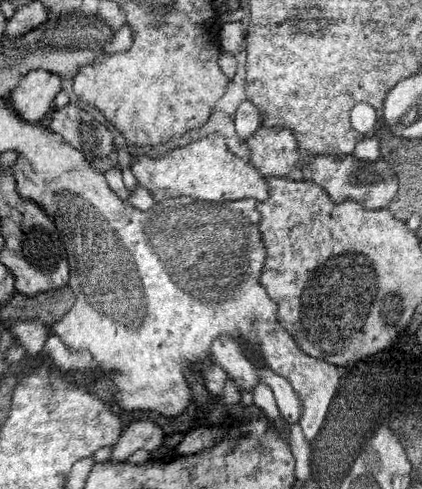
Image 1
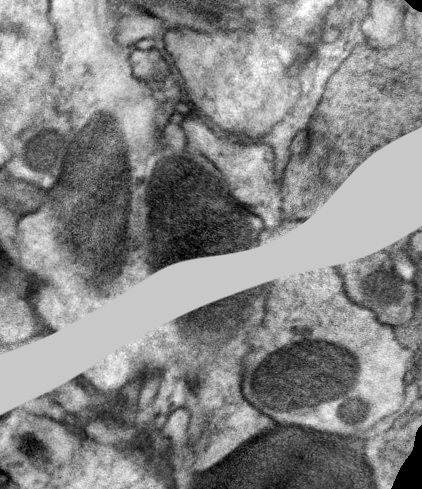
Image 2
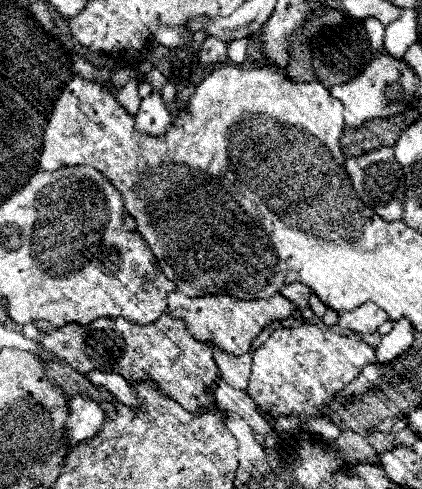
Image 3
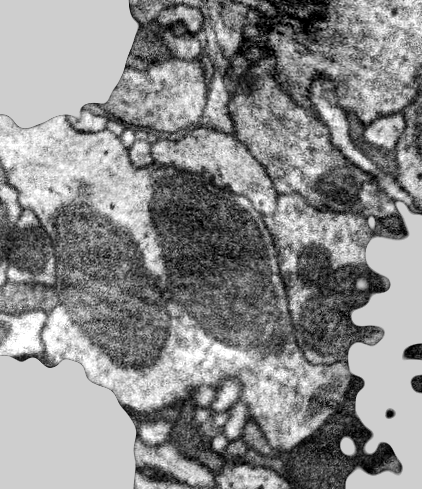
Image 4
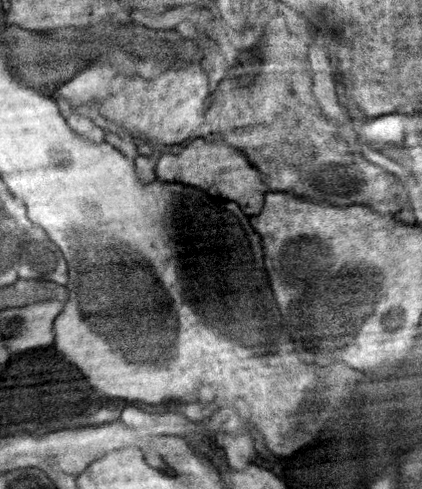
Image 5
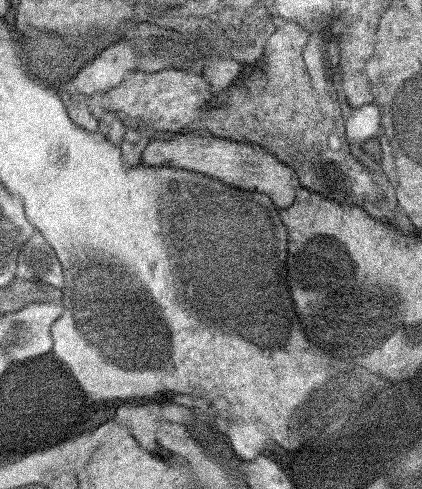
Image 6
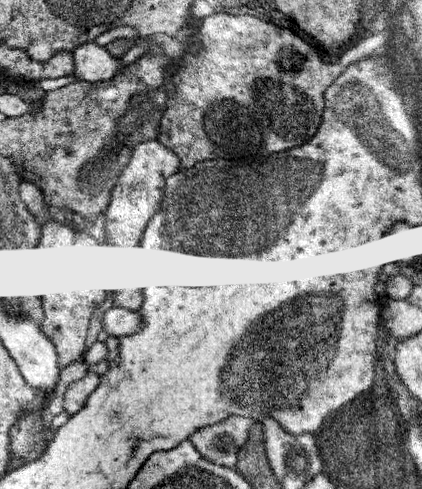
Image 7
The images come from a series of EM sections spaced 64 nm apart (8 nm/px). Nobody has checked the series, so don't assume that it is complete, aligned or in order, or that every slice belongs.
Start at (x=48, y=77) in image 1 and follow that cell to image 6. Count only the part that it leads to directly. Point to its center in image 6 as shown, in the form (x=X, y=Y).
(x=107, y=72)

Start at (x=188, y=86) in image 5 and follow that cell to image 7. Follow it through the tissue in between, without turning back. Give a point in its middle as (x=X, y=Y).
(x=69, y=299)

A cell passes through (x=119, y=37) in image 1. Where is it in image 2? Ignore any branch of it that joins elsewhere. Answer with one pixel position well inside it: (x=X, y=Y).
(x=247, y=19)

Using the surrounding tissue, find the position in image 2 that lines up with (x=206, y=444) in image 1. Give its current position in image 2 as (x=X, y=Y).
(x=107, y=436)

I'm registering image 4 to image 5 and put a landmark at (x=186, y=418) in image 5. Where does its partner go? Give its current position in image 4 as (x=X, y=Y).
(x=180, y=426)

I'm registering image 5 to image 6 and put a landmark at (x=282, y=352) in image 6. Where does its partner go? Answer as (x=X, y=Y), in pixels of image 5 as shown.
(x=275, y=358)

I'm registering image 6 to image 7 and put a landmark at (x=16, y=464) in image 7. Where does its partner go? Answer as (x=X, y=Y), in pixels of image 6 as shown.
(x=26, y=43)

